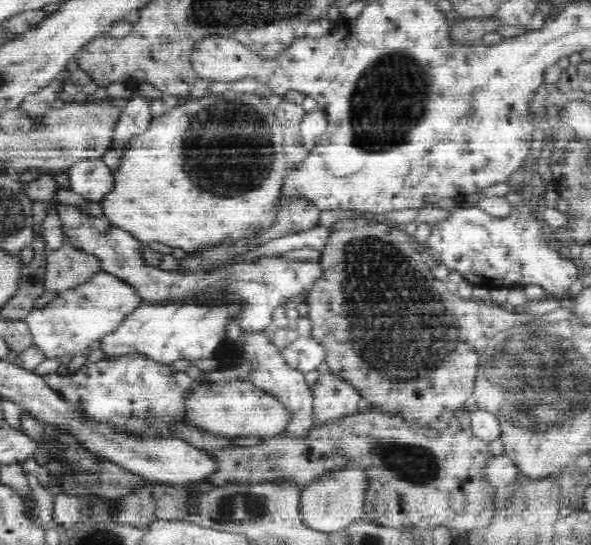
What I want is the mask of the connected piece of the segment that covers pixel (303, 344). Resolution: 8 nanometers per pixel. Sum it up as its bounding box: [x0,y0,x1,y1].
[281,336,327,373]

